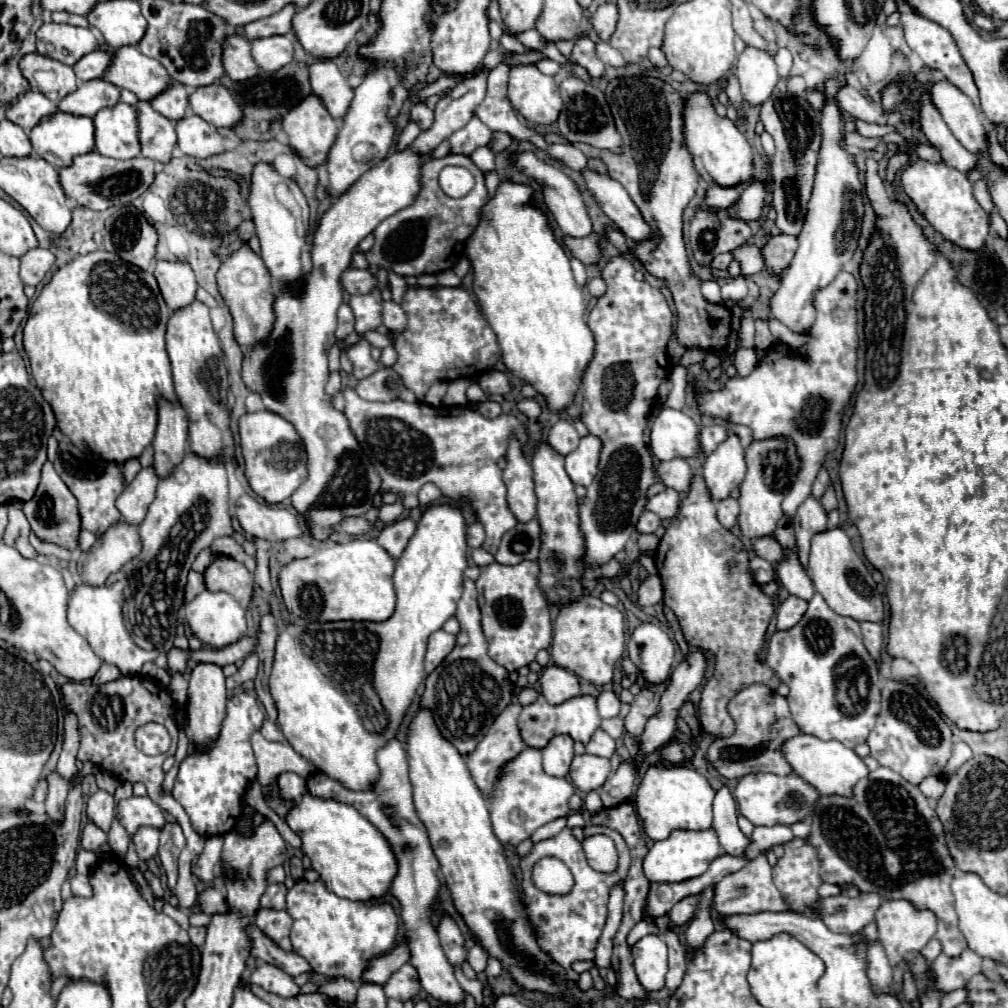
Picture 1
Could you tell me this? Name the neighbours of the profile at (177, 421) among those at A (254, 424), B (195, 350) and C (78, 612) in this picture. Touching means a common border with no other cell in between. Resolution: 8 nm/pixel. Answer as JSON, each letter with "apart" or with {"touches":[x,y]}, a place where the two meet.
{"A":"apart","B":{"touches":[187,421]},"C":{"touches":[175,465]}}

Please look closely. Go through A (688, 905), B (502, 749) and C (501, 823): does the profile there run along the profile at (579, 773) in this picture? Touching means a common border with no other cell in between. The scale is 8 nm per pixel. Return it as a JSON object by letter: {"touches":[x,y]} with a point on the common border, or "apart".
{"A":"apart","B":"apart","C":{"touches":[572,783]}}

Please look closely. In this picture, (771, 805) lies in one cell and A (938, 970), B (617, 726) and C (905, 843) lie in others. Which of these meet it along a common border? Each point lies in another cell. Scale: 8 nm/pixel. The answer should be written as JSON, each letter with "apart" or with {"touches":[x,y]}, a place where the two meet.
{"A":"apart","B":"apart","C":{"touches":[813,806]}}

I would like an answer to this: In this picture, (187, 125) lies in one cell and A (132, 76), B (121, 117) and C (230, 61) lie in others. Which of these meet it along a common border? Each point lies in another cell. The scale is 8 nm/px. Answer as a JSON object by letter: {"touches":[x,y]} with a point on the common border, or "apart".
{"A":"apart","B":"apart","C":"apart"}

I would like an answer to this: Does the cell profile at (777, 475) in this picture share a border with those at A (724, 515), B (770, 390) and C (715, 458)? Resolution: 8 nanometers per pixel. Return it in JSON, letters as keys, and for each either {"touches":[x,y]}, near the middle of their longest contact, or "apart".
{"A":{"touches":[738,514]},"B":{"touches":[798,463]},"C":{"touches":[746,468]}}

